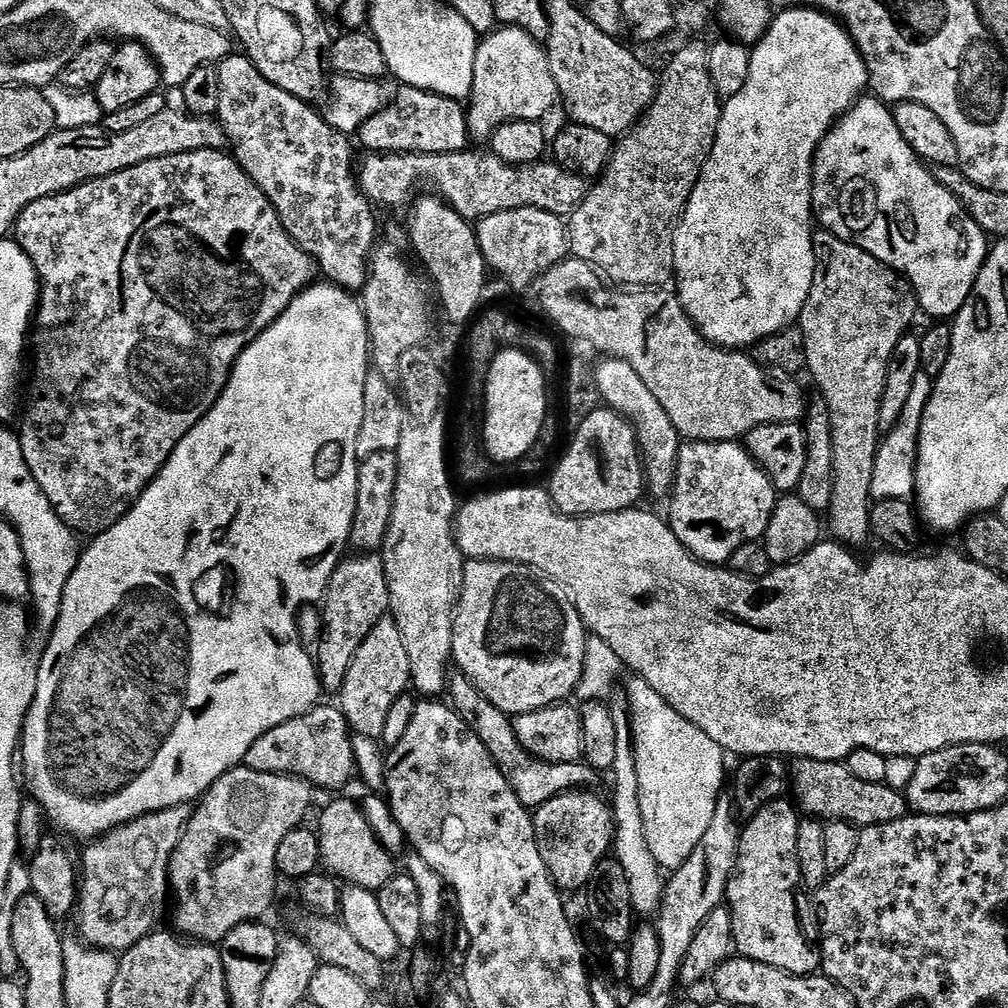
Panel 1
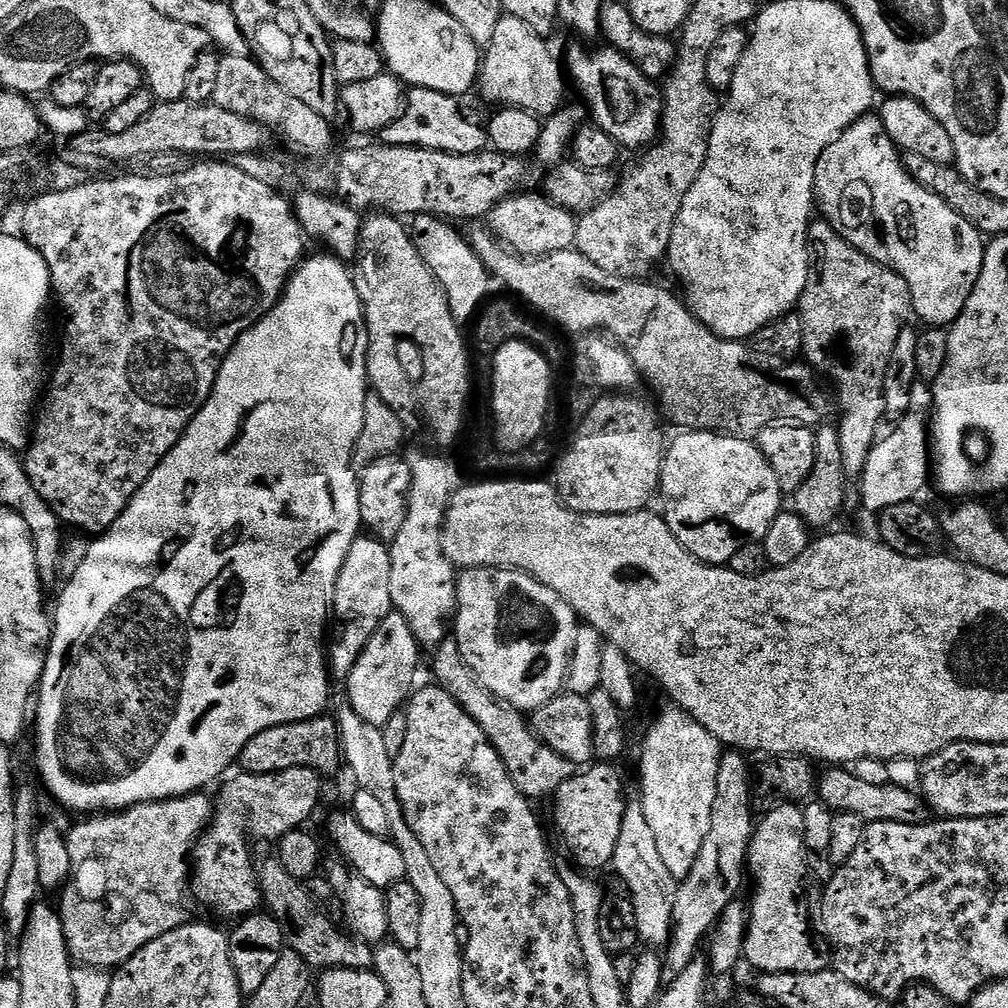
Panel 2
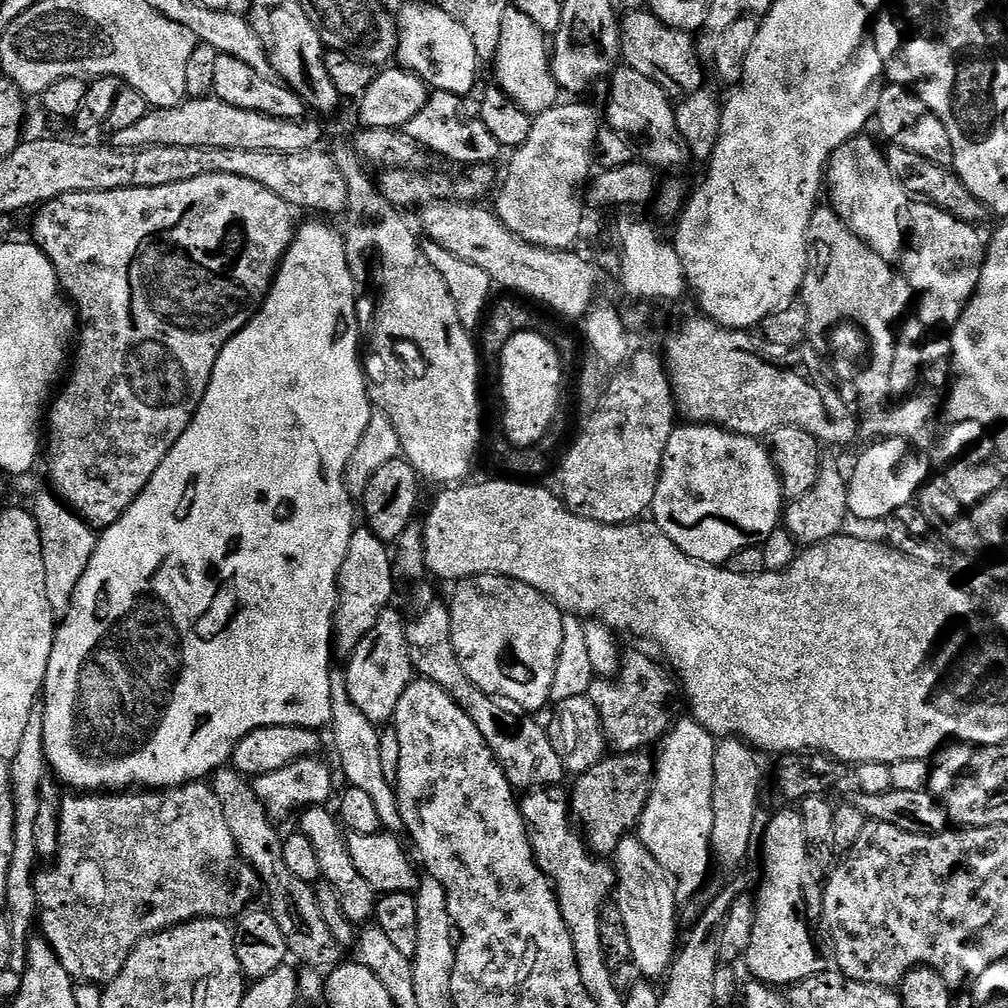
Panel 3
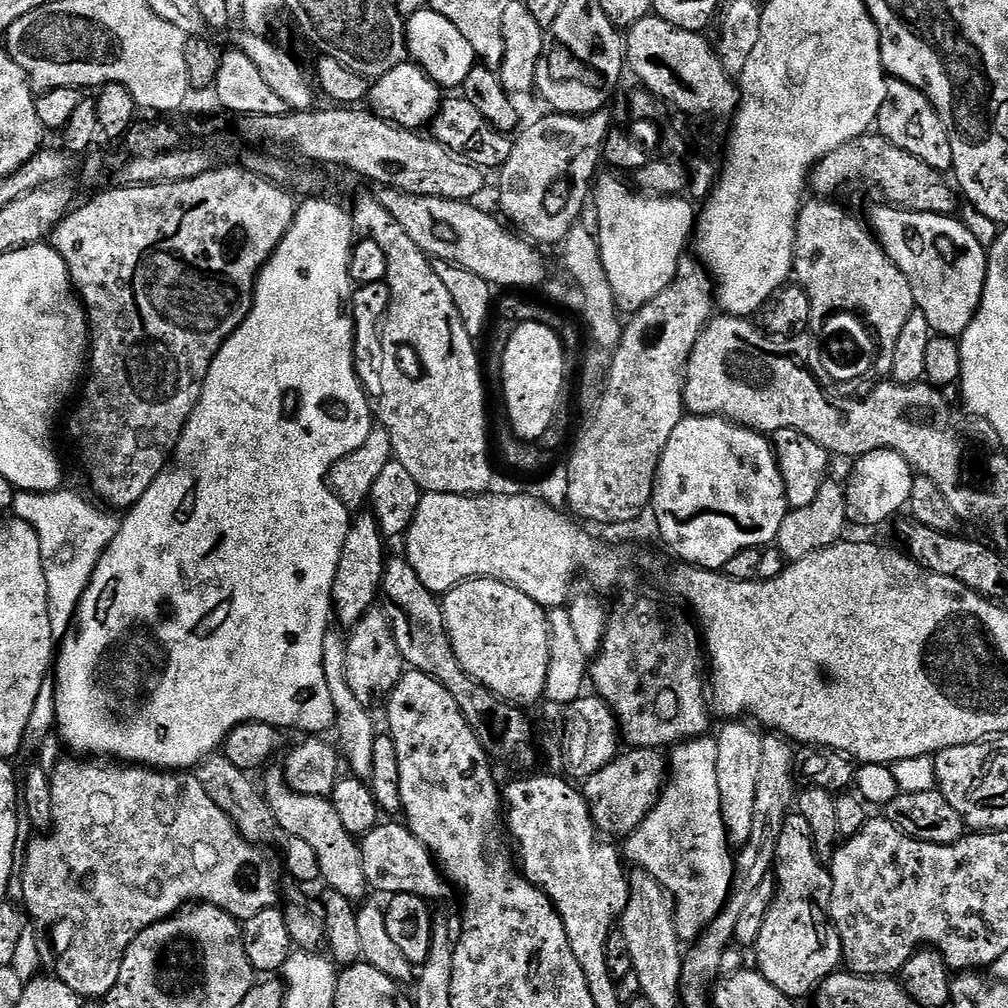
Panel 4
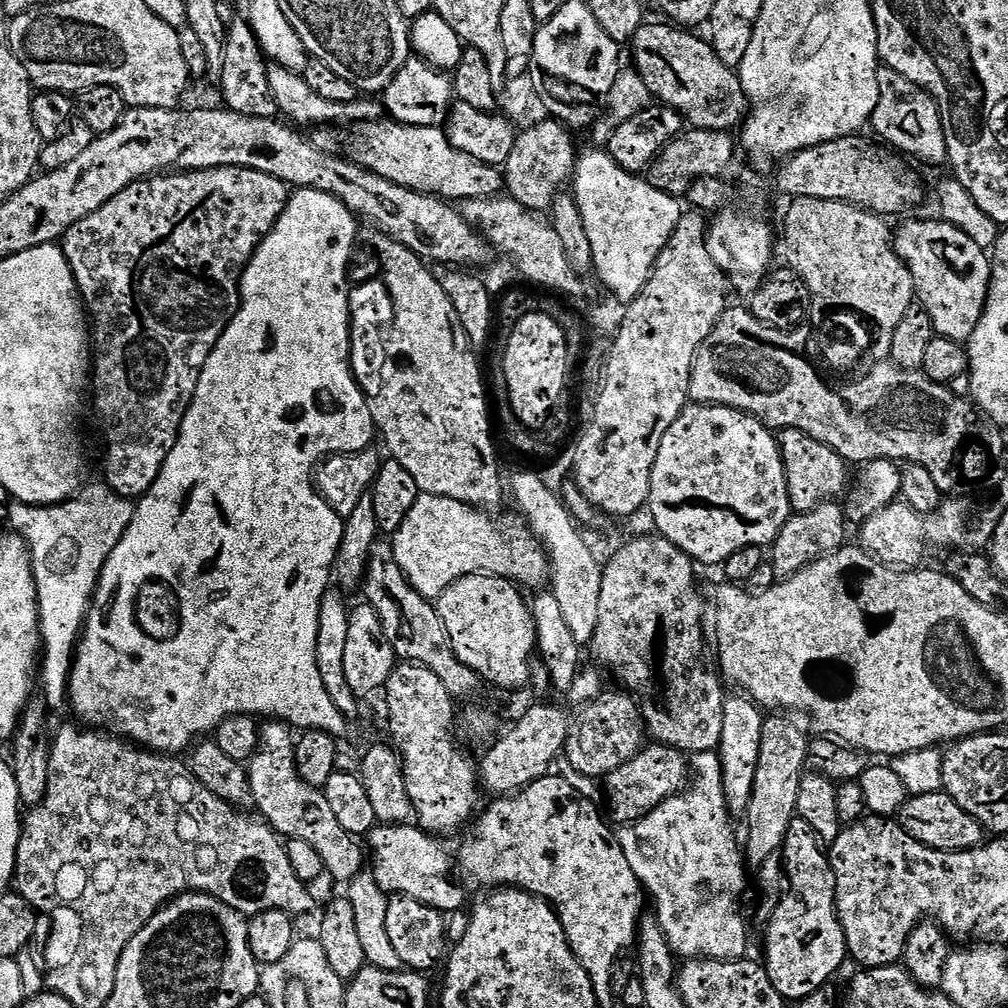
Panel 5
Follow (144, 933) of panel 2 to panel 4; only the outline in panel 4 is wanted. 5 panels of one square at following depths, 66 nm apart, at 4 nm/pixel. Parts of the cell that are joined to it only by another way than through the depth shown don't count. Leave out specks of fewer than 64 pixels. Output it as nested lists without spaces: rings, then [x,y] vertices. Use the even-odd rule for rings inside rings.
[[[64,760],[55,769],[51,769],[52,785],[50,786],[50,802],[52,803],[52,826],[47,834],[40,834],[29,843],[22,856],[18,875],[22,882],[22,901],[27,915],[32,916],[44,928],[52,931],[52,952],[56,955],[54,975],[57,980],[66,982],[70,990],[74,990],[85,1001],[96,1000],[108,996],[114,990],[114,982],[118,982],[118,970],[122,970],[122,958],[126,950],[150,926],[163,920],[169,920],[185,906],[197,902],[213,904],[235,920],[245,921],[254,918],[254,914],[262,914],[262,910],[277,907],[281,895],[281,885],[276,885],[276,868],[268,861],[263,847],[251,844],[242,838],[240,831],[230,822],[230,818],[218,806],[214,806],[214,798],[202,790],[198,778],[194,774],[185,774],[180,770],[157,770],[143,766],[121,766],[116,762],[81,762]]]

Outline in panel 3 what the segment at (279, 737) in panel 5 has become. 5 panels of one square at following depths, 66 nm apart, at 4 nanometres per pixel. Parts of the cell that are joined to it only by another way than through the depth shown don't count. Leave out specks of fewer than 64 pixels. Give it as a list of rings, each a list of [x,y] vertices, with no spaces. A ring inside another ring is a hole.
[[[324,806],[303,809],[298,816],[300,819],[298,831],[306,838],[310,838],[314,850],[318,850],[318,862],[322,866],[323,883],[334,886],[338,899],[342,902],[342,911],[346,913],[346,918],[350,918],[350,922],[354,925],[364,926],[375,917],[378,894],[374,890],[374,886],[370,886],[370,882],[366,882],[366,878],[362,878],[362,873],[354,867],[354,858],[350,858],[345,829],[339,819],[333,813],[331,816],[327,812],[328,810]]]

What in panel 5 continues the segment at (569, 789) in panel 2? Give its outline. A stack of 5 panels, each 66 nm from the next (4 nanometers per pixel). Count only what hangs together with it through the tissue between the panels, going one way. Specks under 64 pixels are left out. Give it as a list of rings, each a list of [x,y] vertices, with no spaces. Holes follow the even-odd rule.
[[[652,742],[641,748],[639,754],[630,758],[630,762],[622,762],[622,766],[603,781],[608,791],[608,808],[613,816],[611,819],[616,819],[620,826],[635,824],[664,800],[679,796],[690,784],[690,764],[684,760],[687,760],[685,753],[677,748]]]

